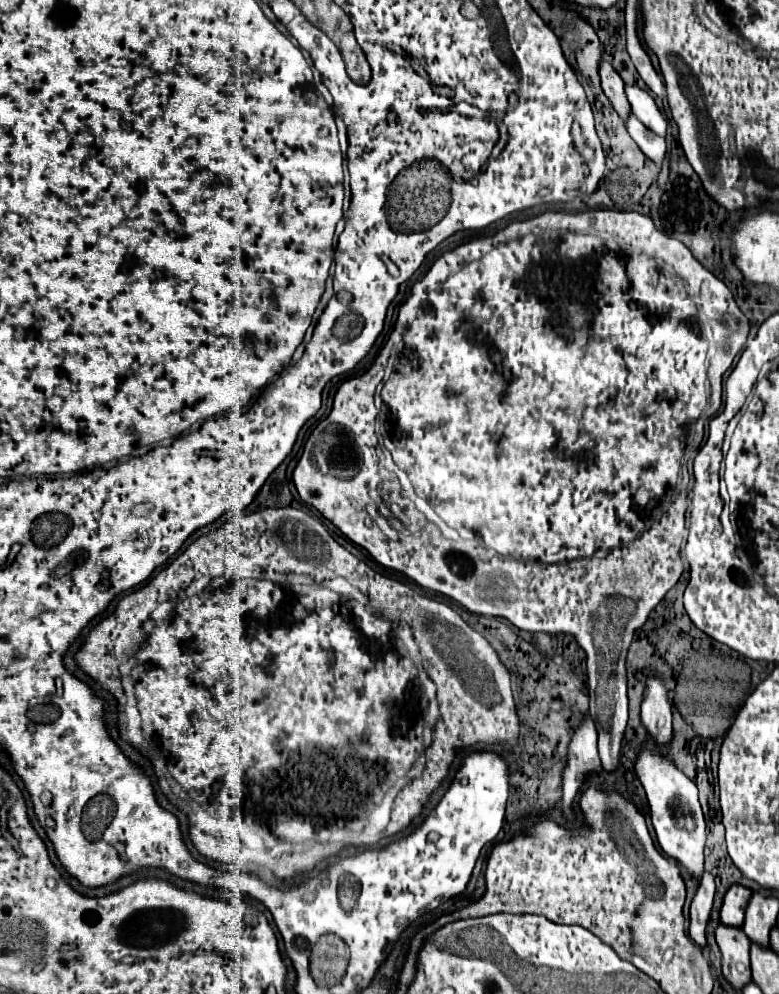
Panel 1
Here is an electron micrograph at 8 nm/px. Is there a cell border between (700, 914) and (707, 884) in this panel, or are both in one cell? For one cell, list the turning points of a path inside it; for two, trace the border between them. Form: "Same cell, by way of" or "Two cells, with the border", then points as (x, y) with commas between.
Same cell, by way of (709, 897)

